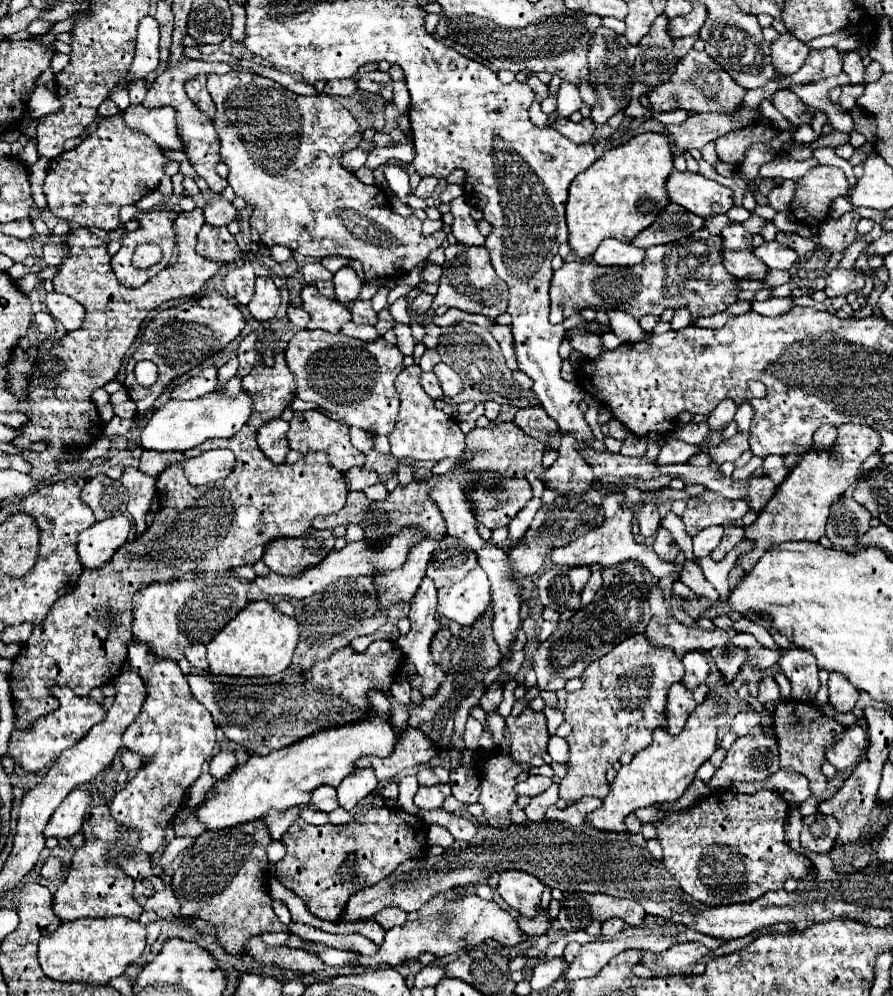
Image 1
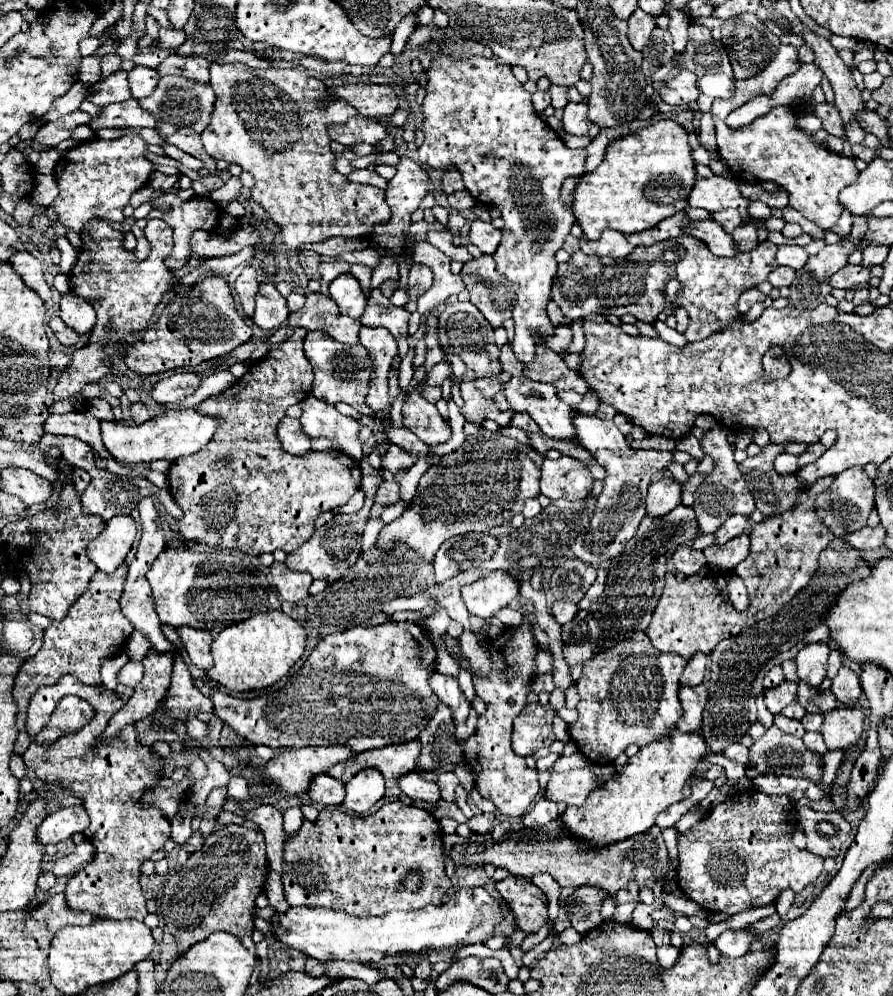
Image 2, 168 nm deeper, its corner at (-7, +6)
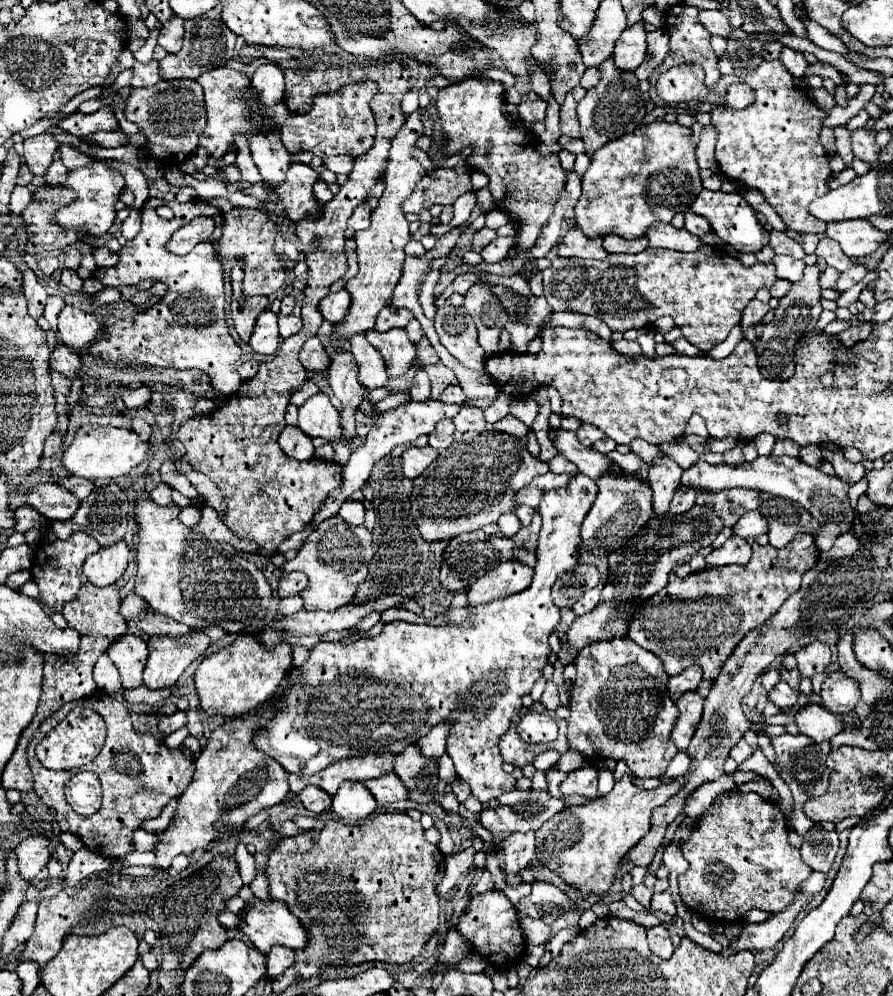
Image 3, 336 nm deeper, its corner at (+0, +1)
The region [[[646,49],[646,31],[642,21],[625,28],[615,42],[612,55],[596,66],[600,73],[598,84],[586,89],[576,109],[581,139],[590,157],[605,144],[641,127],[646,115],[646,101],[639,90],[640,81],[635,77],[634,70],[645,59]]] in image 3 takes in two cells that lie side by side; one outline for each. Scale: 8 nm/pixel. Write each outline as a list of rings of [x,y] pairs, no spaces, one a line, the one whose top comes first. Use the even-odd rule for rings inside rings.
[[[644,21],[630,25],[619,36],[612,52],[617,69],[634,71],[645,59],[647,49]]]
[[[609,55],[596,68],[600,73],[598,84],[586,89],[576,109],[581,139],[585,142],[585,152],[590,157],[605,144],[640,128],[646,115],[646,101],[639,90],[640,81],[635,77],[634,71],[617,69],[613,55]]]

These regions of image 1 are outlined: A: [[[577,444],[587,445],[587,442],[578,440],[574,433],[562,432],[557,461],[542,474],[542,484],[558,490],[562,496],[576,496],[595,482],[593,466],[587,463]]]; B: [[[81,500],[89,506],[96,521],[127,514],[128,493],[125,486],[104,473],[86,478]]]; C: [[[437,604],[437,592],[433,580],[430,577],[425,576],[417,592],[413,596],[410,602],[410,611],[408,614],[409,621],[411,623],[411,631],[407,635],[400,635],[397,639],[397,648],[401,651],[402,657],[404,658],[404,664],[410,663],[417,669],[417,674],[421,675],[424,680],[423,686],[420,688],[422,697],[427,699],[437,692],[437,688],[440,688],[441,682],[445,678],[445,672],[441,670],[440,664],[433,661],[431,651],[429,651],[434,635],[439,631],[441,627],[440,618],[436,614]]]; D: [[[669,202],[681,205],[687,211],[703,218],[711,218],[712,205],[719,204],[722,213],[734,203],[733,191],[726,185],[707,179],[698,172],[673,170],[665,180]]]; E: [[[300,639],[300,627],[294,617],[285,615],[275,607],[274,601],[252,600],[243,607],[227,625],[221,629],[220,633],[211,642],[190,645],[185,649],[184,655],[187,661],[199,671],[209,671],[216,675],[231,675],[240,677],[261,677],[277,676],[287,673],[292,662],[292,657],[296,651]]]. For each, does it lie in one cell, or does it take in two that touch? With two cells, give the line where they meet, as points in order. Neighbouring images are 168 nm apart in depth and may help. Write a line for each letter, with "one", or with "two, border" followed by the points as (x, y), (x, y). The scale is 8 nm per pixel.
A: one
B: one
C: one
D: one
E: two, border (205, 643), (206, 657), (208, 670)

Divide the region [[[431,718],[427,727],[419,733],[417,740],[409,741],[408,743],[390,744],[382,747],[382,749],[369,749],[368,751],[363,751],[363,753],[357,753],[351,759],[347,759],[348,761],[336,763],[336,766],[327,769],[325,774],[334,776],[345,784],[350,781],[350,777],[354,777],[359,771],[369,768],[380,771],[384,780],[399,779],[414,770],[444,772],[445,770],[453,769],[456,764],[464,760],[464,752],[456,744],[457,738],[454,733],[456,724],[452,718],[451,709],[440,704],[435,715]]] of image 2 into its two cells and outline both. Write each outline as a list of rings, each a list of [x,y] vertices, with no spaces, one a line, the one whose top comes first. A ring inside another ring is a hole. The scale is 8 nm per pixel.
[[[440,704],[427,727],[419,733],[421,743],[417,771],[444,772],[462,762],[463,749],[456,744],[455,721],[451,709]]]
[[[413,740],[408,743],[386,745],[382,749],[369,749],[355,754],[351,759],[347,759],[348,761],[336,763],[336,766],[327,769],[325,774],[334,776],[345,784],[359,771],[373,768],[380,771],[384,780],[399,779],[417,770],[420,748],[420,741]]]

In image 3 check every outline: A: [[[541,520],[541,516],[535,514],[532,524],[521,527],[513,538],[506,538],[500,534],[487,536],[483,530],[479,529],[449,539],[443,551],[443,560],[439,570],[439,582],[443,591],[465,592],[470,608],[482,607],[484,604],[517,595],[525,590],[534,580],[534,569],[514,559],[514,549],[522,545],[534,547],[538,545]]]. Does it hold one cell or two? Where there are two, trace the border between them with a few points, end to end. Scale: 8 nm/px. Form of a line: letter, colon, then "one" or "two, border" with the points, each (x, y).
A: two, border (513, 559), (501, 561), (477, 577), (463, 591)

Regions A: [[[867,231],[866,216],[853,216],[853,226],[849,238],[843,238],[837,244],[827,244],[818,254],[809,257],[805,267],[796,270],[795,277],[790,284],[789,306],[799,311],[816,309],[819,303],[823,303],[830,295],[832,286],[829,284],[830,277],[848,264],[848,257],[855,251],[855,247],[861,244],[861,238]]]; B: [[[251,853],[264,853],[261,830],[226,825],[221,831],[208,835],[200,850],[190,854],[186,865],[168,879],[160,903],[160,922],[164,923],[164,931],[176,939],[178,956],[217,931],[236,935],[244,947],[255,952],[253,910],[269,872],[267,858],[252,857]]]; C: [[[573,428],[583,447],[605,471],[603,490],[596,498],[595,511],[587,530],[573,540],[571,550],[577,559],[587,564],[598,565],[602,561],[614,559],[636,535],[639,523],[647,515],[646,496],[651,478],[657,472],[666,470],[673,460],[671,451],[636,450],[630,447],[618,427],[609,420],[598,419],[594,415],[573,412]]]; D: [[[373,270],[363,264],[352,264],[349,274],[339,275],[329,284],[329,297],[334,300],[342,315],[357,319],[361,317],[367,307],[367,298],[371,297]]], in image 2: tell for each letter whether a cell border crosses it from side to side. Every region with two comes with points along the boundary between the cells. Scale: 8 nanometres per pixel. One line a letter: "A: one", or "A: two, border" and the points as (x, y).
A: one
B: one
C: one
D: two, border (349, 274), (357, 280), (366, 298)

